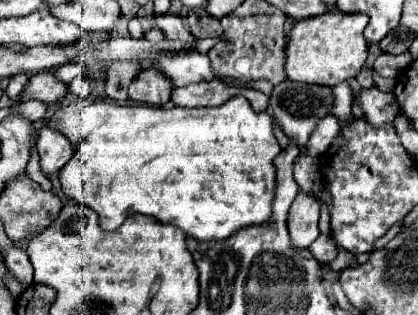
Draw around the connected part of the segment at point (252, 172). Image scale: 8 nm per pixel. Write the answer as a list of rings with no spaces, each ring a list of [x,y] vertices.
[[[242,95],[238,99],[226,101],[222,107],[172,107],[172,109],[162,109],[154,105],[114,105],[114,103],[88,103],[88,105],[70,105],[68,109],[60,109],[56,113],[56,127],[68,137],[71,143],[76,145],[74,157],[58,171],[58,179],[62,183],[62,191],[69,199],[74,199],[82,207],[88,207],[98,213],[100,227],[104,231],[114,231],[118,229],[128,215],[140,213],[156,219],[158,223],[174,225],[180,227],[186,235],[198,239],[198,241],[222,241],[228,239],[234,231],[256,225],[256,223],[266,223],[270,219],[270,207],[272,207],[272,195],[276,187],[276,169],[274,169],[274,157],[280,153],[280,145],[274,137],[272,131],[272,117],[264,111],[258,115]]]

